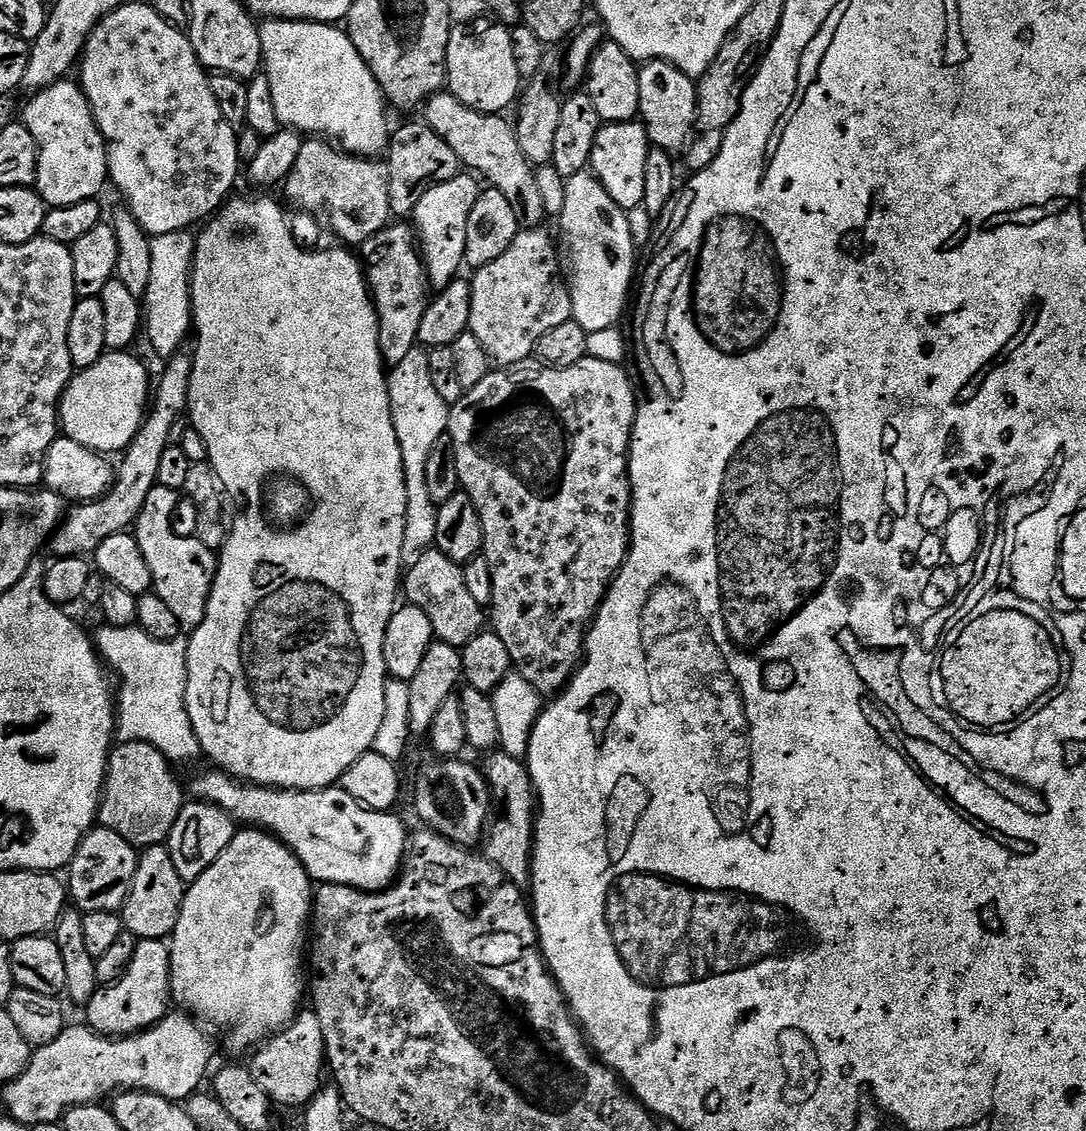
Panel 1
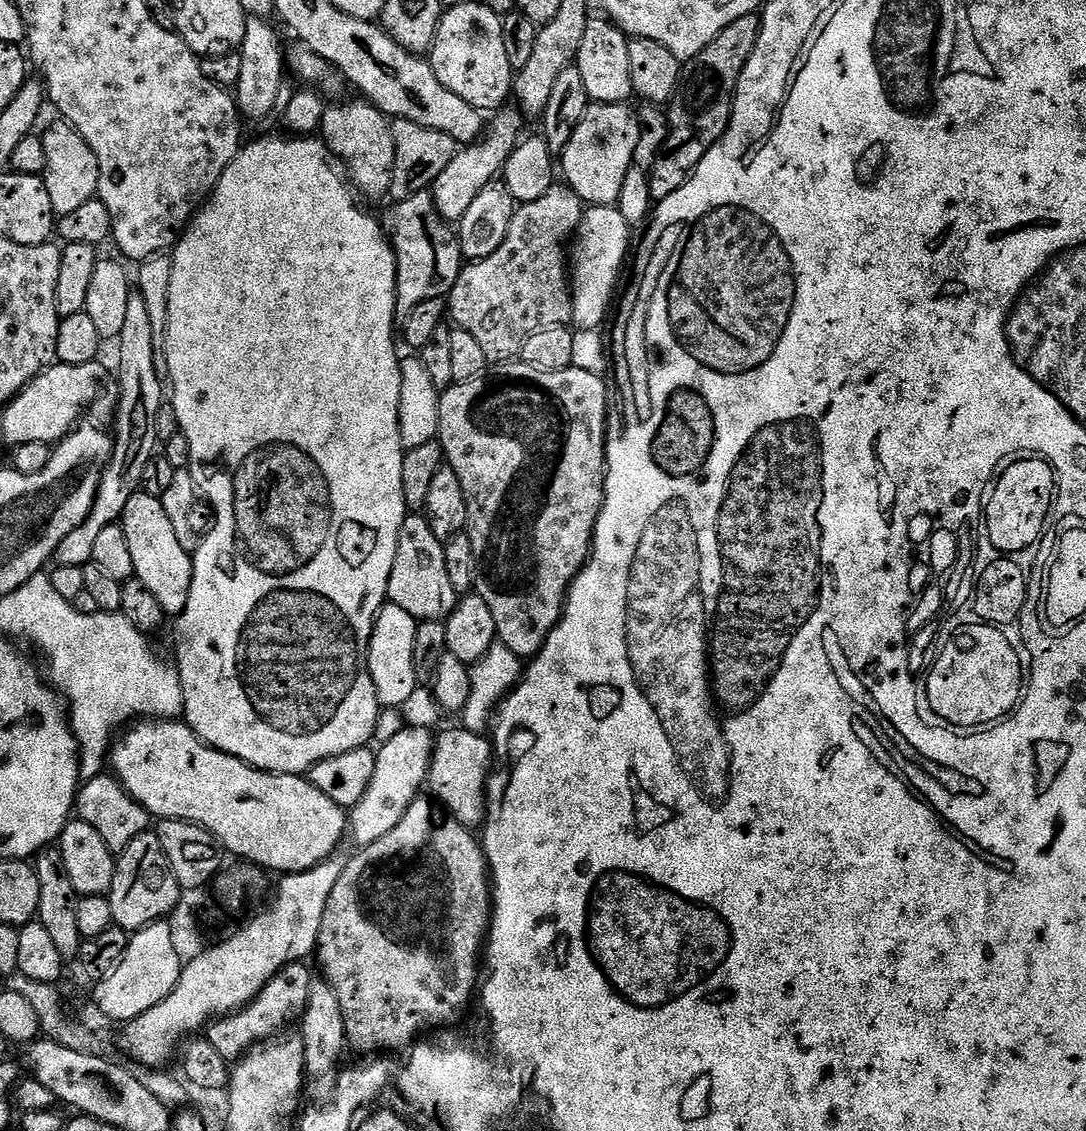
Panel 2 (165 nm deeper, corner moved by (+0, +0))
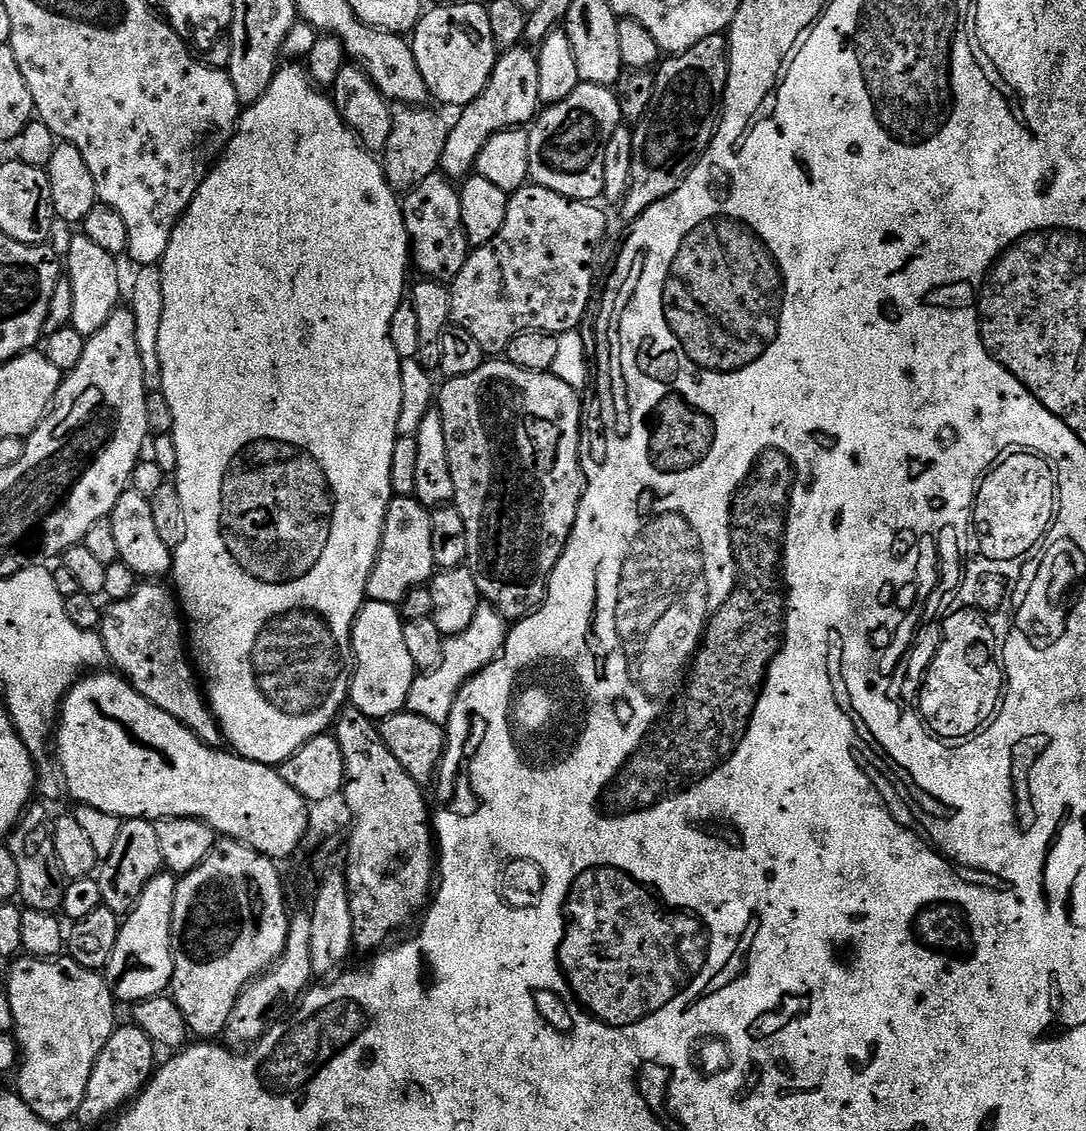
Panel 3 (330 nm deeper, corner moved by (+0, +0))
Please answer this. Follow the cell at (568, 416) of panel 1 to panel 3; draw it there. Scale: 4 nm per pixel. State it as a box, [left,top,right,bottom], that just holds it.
[438,358,584,622]

